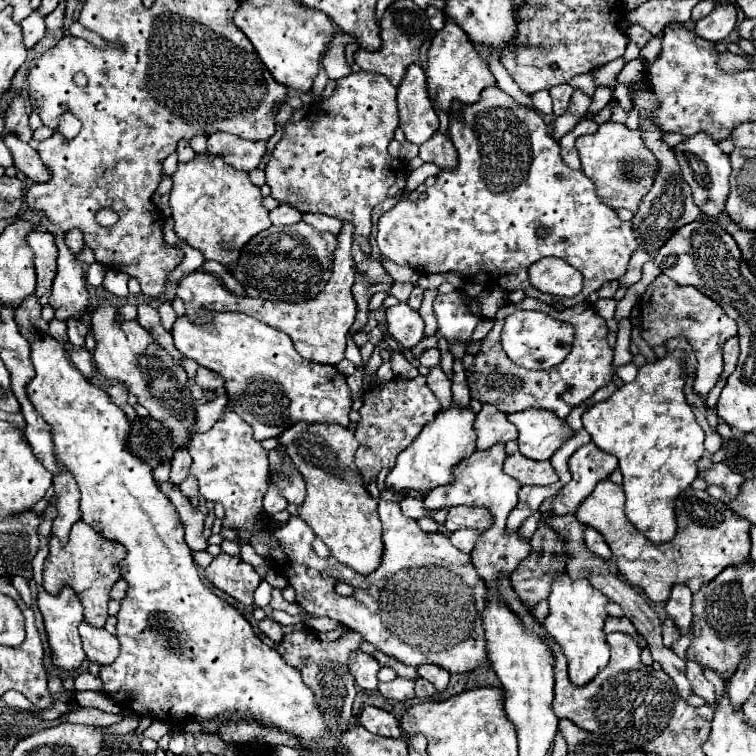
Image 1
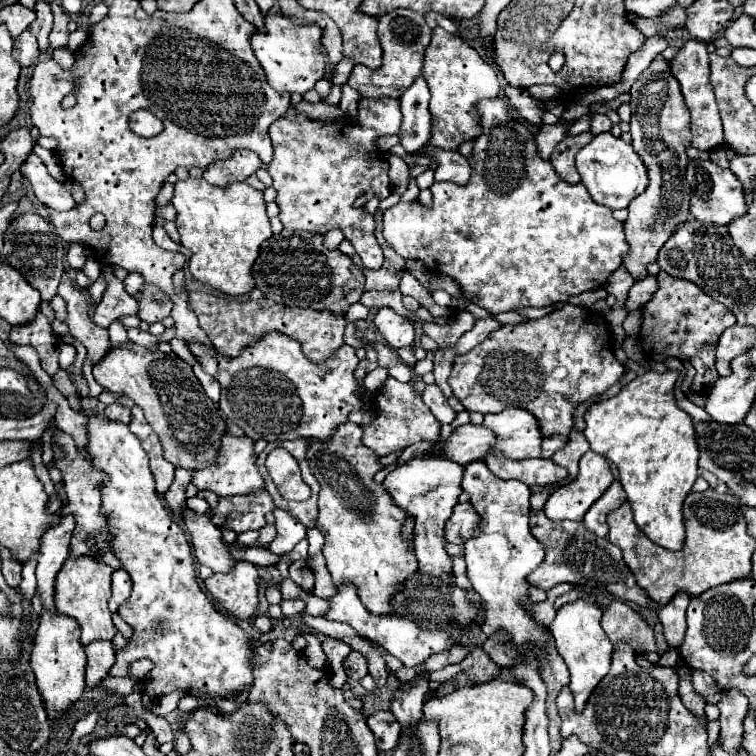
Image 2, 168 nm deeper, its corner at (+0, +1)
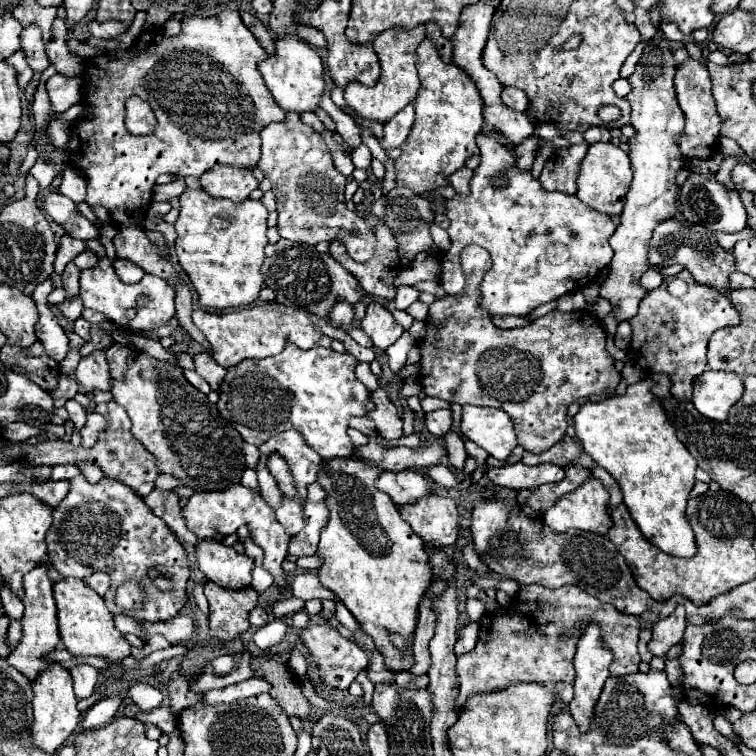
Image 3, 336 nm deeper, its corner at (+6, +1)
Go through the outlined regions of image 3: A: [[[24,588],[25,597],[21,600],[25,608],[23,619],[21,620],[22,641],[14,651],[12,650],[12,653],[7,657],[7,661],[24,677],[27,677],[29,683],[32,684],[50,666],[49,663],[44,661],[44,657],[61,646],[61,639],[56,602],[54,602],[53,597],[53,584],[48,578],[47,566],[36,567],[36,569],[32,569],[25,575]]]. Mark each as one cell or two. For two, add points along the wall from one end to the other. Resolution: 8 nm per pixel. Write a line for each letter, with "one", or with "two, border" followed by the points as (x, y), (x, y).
A: one

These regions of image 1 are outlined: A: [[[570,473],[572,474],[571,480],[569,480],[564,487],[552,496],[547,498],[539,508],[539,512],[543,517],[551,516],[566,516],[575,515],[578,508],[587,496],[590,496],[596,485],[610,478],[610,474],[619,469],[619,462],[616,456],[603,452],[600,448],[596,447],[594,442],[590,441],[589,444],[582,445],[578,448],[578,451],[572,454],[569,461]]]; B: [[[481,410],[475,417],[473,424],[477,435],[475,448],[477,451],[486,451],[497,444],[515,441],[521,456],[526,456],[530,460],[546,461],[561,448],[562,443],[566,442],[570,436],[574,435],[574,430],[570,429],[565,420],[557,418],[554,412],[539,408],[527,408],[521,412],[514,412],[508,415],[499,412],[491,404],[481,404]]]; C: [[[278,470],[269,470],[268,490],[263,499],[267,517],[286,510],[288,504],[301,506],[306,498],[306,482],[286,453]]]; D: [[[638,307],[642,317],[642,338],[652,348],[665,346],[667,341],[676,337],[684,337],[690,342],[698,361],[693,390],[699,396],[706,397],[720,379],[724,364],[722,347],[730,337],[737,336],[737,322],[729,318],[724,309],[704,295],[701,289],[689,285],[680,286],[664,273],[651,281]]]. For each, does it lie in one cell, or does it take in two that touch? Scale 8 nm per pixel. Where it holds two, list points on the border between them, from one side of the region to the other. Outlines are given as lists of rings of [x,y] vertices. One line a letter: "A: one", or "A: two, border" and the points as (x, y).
A: one
B: two, border (507, 415), (506, 418), (517, 430), (515, 441)
C: two, border (269, 483), (275, 486), (287, 504)
D: one

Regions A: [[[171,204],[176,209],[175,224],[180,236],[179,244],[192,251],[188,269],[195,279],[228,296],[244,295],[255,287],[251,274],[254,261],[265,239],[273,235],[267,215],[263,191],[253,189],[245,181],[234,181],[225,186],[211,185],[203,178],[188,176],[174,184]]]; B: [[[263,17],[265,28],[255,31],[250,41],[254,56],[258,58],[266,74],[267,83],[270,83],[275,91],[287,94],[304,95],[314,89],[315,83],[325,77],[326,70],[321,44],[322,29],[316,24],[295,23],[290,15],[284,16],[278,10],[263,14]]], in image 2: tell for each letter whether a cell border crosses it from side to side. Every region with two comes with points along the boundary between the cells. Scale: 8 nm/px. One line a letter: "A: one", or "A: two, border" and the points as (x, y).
A: one
B: one

